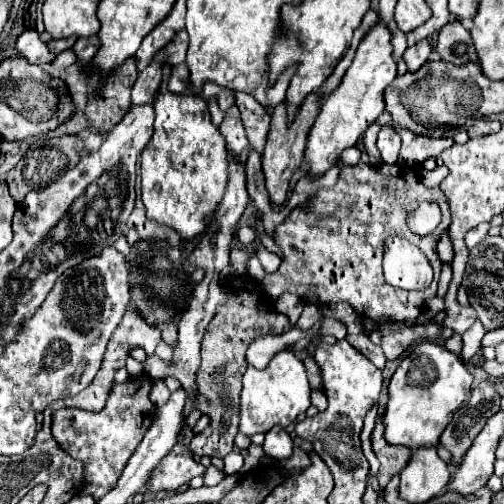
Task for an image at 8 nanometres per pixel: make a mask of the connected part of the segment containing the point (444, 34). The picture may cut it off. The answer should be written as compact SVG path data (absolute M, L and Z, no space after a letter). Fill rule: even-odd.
M453 19L441 27L435 51L437 51L439 59L449 61L453 65L463 65L463 63L471 61L471 55L475 49L473 49L469 31L461 25L461 21Z

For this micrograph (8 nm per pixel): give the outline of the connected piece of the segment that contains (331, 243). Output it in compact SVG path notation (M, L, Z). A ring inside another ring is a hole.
M359 163L359 165L353 165L353 167L345 165L341 169L339 181L333 189L319 189L315 195L309 197L307 203L295 207L289 213L289 217L281 225L275 227L273 241L283 251L281 267L275 273L265 275L259 281L259 285L261 285L261 289L263 289L263 293L269 301L277 301L279 295L291 293L291 295L297 295L301 301L313 303L313 305L333 305L333 303L339 303L339 301L347 301L363 319L371 319L371 321L383 323L383 325L395 323L395 321L405 321L405 319L417 319L419 313L423 311L425 303L437 295L437 281L439 281L439 273L441 273L441 267L443 267L443 263L437 255L437 241L439 241L441 231L445 231L449 227L449 221L451 221L449 205L445 203L441 189L439 187L425 187L413 167L403 165L403 163L377 165L377 167L371 167L367 163ZM423 201L439 201L441 213L443 213L439 227L431 235L425 235L425 237L415 235L407 225L409 213L415 207L419 207ZM389 235L399 235L399 237L411 241L431 261L433 271L435 271L435 279L425 291L401 293L401 289L389 287L387 281L383 279L381 257L383 257L385 237L389 237Z

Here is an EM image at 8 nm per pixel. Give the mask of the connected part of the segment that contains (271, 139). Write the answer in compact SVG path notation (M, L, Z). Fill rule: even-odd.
M313 91L313 93L309 93L309 97L305 97L305 101L297 109L297 115L291 123L287 123L287 103L285 101L279 103L271 115L271 129L269 129L267 145L263 151L263 173L265 173L265 181L267 181L267 191L269 191L273 203L285 203L287 201L289 179L299 169L309 125L313 125L319 109L321 109L321 93Z

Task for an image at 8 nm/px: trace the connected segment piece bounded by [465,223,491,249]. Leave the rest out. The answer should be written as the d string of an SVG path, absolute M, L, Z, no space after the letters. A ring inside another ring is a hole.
M481 223L481 225L477 225L475 229L471 229L471 231L465 235L465 245L467 245L469 249L473 249L473 247L487 235L489 229L491 229L491 223Z

